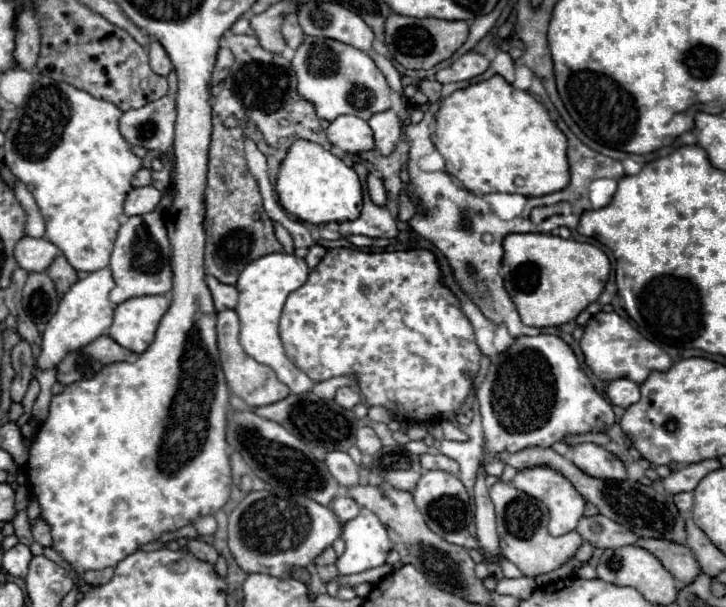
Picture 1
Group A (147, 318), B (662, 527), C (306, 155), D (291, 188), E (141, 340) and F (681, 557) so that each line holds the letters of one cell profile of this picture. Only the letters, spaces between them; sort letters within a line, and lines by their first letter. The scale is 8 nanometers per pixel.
A E
B
C D
F

